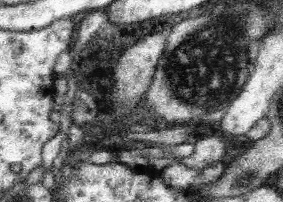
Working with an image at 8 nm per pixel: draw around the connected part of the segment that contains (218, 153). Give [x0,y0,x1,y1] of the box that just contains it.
[183,134,230,170]

